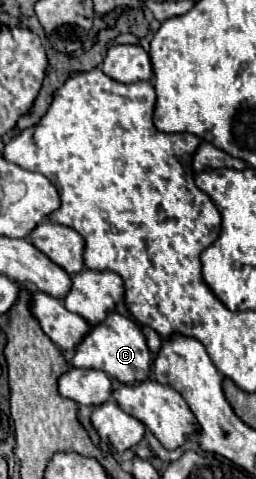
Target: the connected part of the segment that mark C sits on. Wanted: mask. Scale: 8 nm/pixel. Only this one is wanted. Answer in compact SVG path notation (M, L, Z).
M109 311L105 321L93 325L89 333L81 339L81 343L75 347L69 363L73 367L83 367L83 369L101 369L109 377L121 381L121 383L141 383L149 377L149 365L151 365L151 353L145 343L145 335L139 329L139 325L115 311Z

